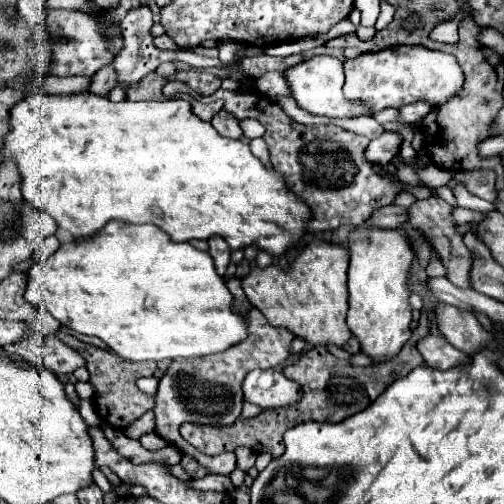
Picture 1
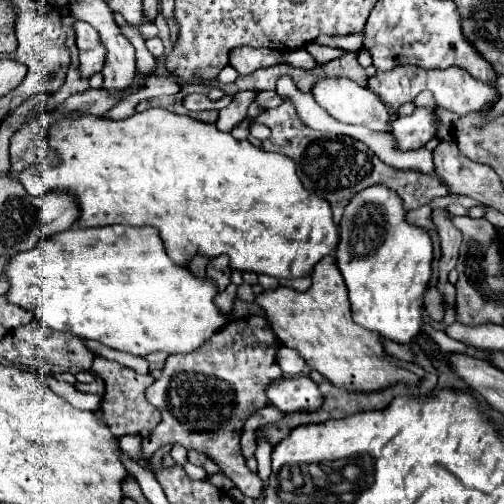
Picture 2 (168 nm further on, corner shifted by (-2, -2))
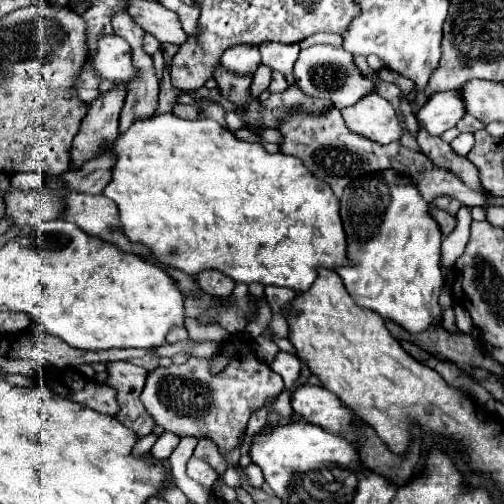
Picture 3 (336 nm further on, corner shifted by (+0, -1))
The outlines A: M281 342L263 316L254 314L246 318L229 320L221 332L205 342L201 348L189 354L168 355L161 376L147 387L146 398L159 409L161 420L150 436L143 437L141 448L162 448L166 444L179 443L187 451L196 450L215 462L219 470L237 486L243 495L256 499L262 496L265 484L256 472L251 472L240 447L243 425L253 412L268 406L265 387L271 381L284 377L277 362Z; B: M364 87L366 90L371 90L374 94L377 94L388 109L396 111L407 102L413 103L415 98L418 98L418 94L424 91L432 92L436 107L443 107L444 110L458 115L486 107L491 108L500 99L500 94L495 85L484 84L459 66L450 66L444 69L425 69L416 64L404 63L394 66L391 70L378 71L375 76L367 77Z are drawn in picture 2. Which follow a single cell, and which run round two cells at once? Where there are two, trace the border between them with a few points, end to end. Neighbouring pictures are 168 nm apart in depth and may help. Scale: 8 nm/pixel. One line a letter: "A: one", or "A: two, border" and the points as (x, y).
A: one
B: one

